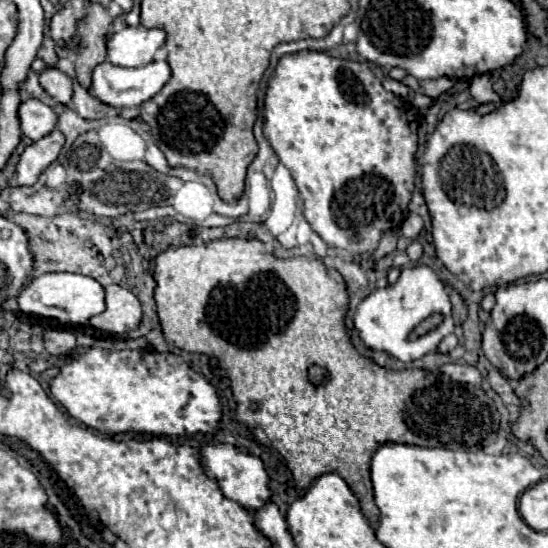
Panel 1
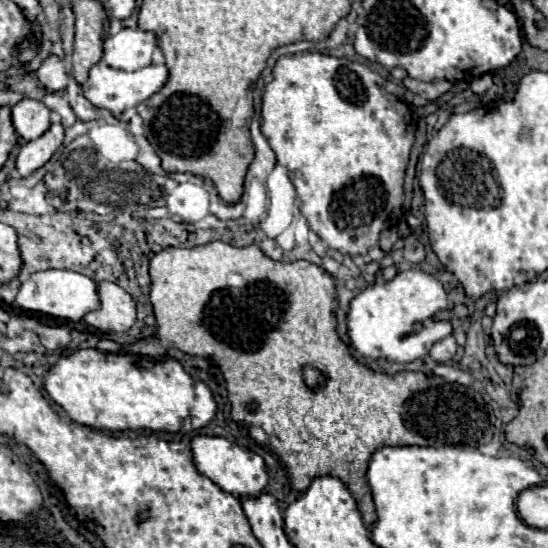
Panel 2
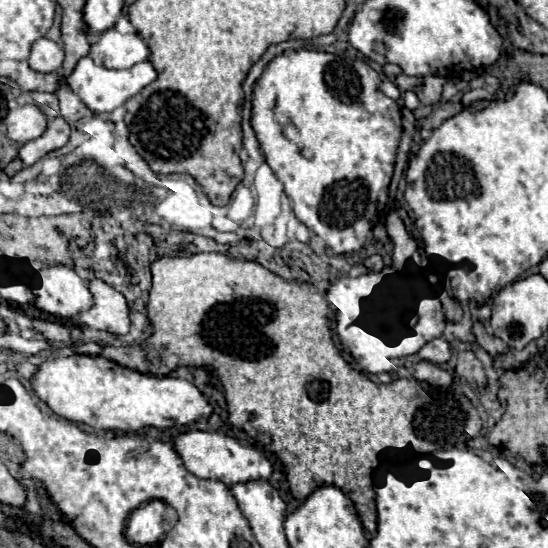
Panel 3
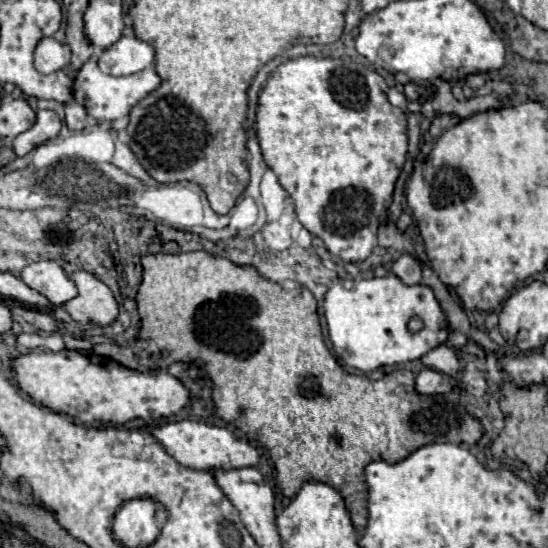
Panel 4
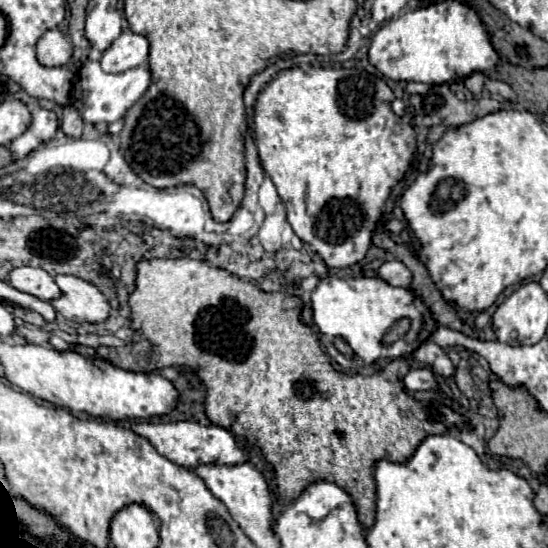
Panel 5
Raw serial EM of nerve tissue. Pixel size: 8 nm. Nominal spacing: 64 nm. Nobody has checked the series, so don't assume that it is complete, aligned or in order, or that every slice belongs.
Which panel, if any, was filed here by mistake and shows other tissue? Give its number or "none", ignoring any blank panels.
none

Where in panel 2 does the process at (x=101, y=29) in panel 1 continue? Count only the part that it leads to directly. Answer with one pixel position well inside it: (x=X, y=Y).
(x=90, y=15)

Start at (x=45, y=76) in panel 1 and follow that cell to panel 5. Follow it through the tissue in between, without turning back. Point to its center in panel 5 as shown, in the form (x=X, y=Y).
(x=53, y=49)

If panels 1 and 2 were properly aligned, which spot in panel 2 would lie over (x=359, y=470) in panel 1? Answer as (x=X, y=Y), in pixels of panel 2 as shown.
(x=359, y=470)

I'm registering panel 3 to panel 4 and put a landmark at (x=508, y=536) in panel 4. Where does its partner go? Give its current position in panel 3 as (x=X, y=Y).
(x=515, y=541)

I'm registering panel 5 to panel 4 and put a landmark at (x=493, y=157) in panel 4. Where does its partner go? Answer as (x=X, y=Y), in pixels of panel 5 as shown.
(x=499, y=160)

